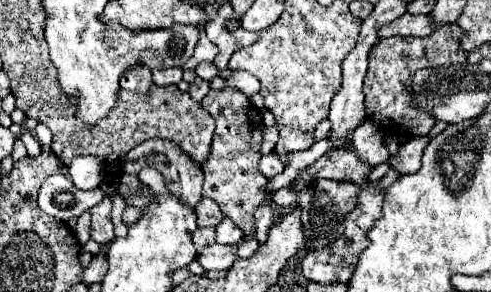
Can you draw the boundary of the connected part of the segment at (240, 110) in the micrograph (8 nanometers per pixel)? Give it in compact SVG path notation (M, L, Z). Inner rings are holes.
M211 89L203 101L201 107L209 111L217 123L213 143L209 157L203 161L203 197L213 199L223 215L231 217L235 224L246 234L249 235L255 231L254 211L257 205L269 199L269 193L265 191L267 177L261 175L259 171L259 159L261 159L261 141L265 133L265 125L261 121L261 115L249 99L235 89L221 89L215 91Z

